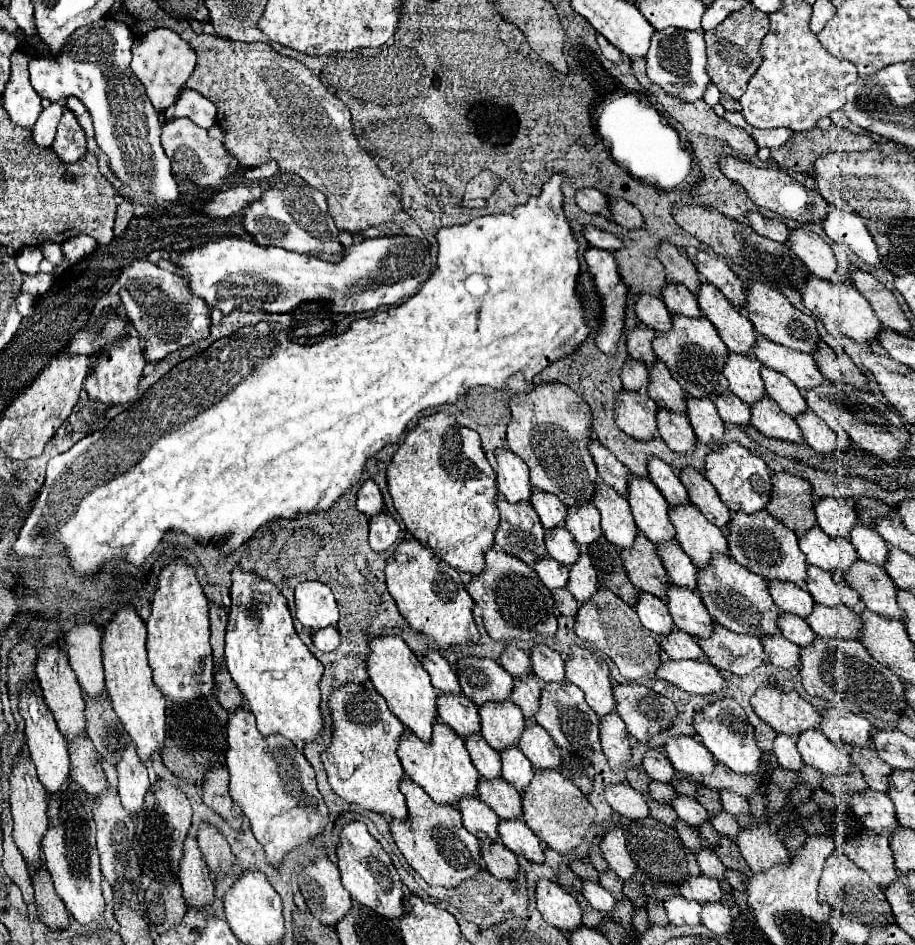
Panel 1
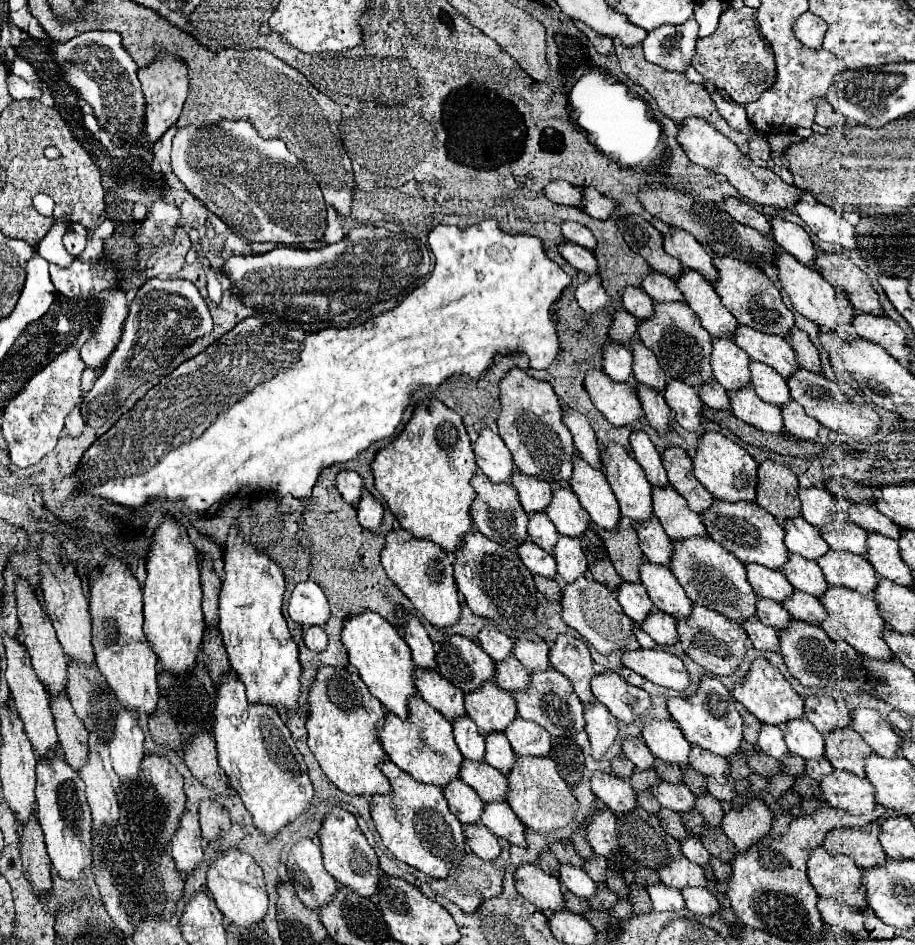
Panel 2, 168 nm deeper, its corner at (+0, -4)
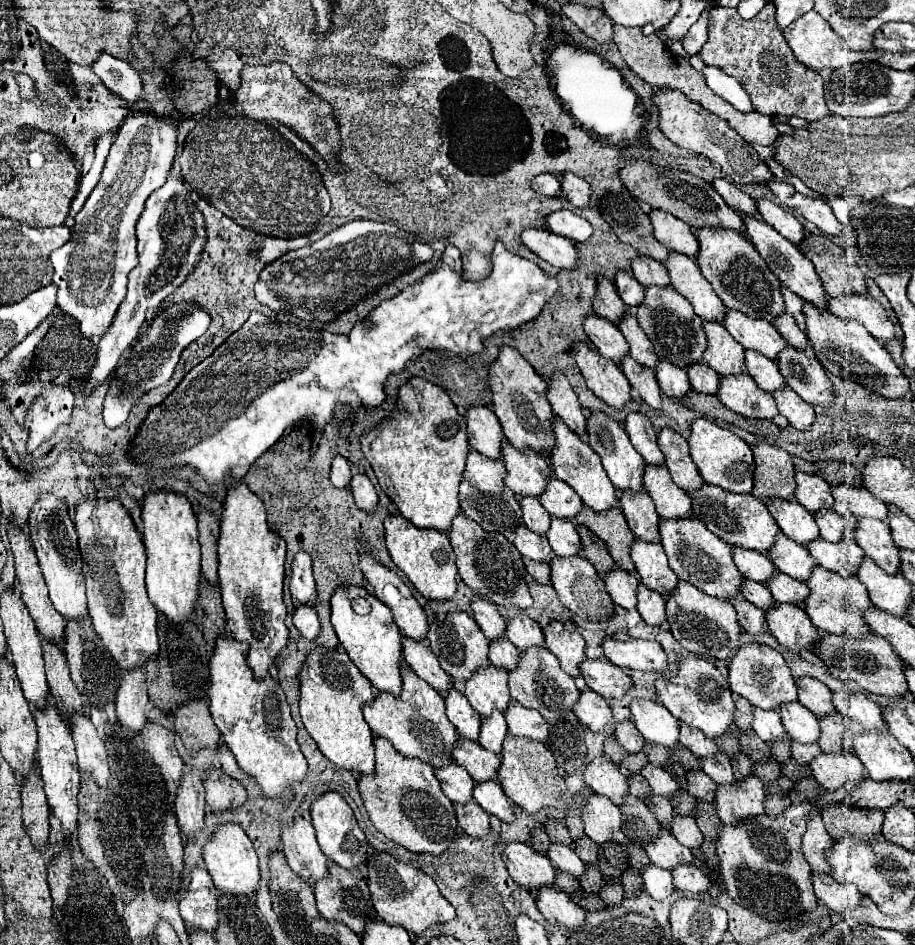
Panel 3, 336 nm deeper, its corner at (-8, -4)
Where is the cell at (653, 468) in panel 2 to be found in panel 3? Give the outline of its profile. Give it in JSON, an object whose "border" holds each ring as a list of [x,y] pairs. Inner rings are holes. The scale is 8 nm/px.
{"border":[[[638,412],[628,414],[624,430],[626,430],[632,446],[642,454],[646,464],[664,466],[664,456],[662,456],[658,442],[656,442],[658,436],[652,428],[652,422],[644,414],[638,414]]]}

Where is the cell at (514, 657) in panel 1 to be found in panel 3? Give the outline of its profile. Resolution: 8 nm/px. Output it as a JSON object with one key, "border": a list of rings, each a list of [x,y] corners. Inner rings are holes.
{"border":[[[474,600],[472,612],[474,612],[476,624],[480,626],[480,630],[484,632],[484,636],[490,642],[502,640],[506,636],[506,620],[498,614],[494,604],[490,604],[486,600]]]}

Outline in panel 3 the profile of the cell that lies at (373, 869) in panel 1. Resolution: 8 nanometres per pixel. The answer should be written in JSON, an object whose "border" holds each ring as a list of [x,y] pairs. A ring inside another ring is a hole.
{"border":[[[326,792],[318,800],[314,800],[310,814],[312,814],[312,826],[316,830],[318,844],[328,860],[336,862],[338,866],[344,866],[346,870],[352,870],[352,868],[366,864],[370,844],[368,844],[364,832],[360,830],[352,808],[338,792]]]}

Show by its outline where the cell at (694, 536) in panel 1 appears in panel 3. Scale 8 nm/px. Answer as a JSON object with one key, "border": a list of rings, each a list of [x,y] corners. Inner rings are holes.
{"border":[[[646,466],[644,470],[644,488],[652,496],[656,510],[666,520],[692,518],[692,500],[690,496],[674,484],[664,466]]]}

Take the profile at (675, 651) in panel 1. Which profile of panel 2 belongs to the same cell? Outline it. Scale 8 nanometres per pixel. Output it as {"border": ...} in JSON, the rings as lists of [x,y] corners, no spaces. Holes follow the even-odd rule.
{"border":[[[654,608],[652,614],[648,614],[648,618],[644,618],[644,622],[640,626],[660,648],[678,642],[676,618],[672,618],[670,614],[664,614],[662,610]]]}

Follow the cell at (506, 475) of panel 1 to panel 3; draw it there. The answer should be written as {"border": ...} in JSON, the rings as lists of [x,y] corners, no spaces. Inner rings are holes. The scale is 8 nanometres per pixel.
{"border":[[[472,408],[466,414],[468,422],[468,442],[472,450],[484,454],[492,460],[502,460],[502,444],[506,436],[496,414],[490,408]]]}

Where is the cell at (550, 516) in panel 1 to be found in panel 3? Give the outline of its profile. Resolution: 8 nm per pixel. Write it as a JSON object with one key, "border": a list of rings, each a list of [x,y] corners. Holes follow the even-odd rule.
{"border":[[[512,444],[502,446],[506,464],[506,486],[518,496],[540,496],[550,480],[548,462],[532,450],[518,452]]]}

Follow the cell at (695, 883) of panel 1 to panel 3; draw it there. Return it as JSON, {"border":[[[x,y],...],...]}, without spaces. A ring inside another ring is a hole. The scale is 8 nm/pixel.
{"border":[[[662,828],[660,838],[646,846],[646,854],[654,866],[666,870],[674,870],[680,864],[694,864],[694,854],[682,846],[666,828]]]}

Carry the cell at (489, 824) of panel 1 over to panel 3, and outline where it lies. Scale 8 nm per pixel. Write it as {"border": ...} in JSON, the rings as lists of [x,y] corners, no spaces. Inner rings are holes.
{"border":[[[452,762],[452,766],[436,770],[436,778],[440,780],[444,794],[454,804],[468,804],[474,798],[474,786],[476,786],[476,782],[456,762]]]}

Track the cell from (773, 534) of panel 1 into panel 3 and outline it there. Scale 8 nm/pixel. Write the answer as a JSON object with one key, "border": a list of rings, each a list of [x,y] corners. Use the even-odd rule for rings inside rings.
{"border":[[[704,484],[704,488],[696,490],[696,494],[690,494],[690,498],[694,502],[694,516],[702,520],[710,532],[714,532],[718,538],[722,538],[730,546],[756,550],[762,554],[766,554],[774,546],[774,540],[780,528],[776,520],[770,516],[766,504],[762,500],[756,500],[756,496],[732,494],[718,486]]]}

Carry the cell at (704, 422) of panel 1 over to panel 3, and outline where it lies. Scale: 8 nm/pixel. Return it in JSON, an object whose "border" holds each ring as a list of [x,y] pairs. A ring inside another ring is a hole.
{"border":[[[660,362],[660,366],[656,366],[656,378],[662,392],[672,400],[684,398],[692,388],[688,374],[670,362]]]}

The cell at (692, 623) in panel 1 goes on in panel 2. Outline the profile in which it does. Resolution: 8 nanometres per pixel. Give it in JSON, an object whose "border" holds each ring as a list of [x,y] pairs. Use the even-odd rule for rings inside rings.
{"border":[[[644,560],[640,564],[640,582],[658,610],[674,618],[686,618],[690,614],[692,602],[668,566],[656,566]]]}

